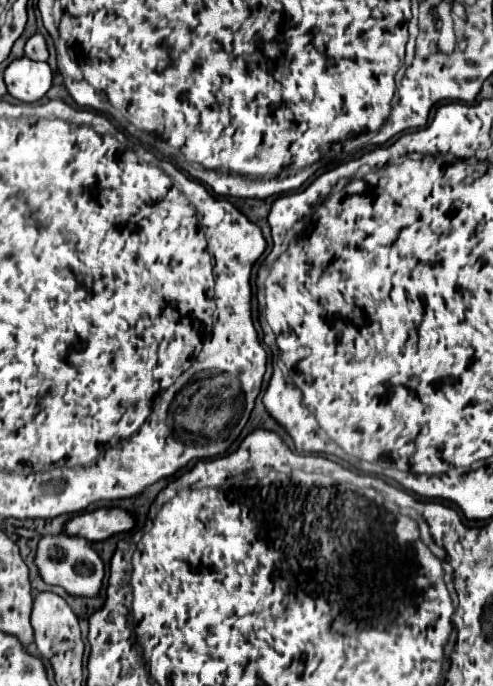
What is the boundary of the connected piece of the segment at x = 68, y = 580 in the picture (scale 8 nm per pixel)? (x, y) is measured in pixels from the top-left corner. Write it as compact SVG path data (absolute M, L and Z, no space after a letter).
M48 535L42 537L36 551L36 565L42 579L50 585L60 585L72 595L94 597L100 591L104 579L104 565L90 543L82 537L68 537L68 535Z

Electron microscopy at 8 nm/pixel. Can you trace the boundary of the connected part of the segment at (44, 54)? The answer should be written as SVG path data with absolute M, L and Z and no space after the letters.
M34 33L26 45L24 45L24 55L34 59L34 61L46 61L48 59L48 49L46 49L46 41L40 33Z

